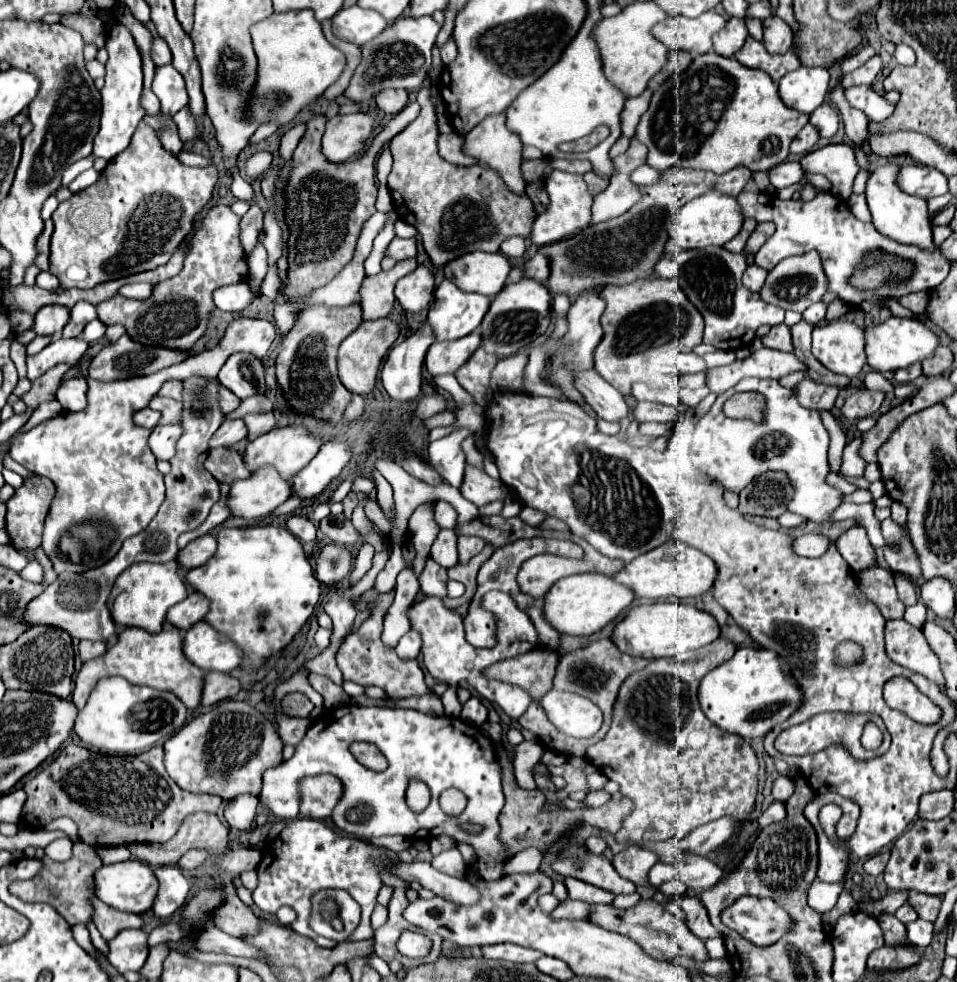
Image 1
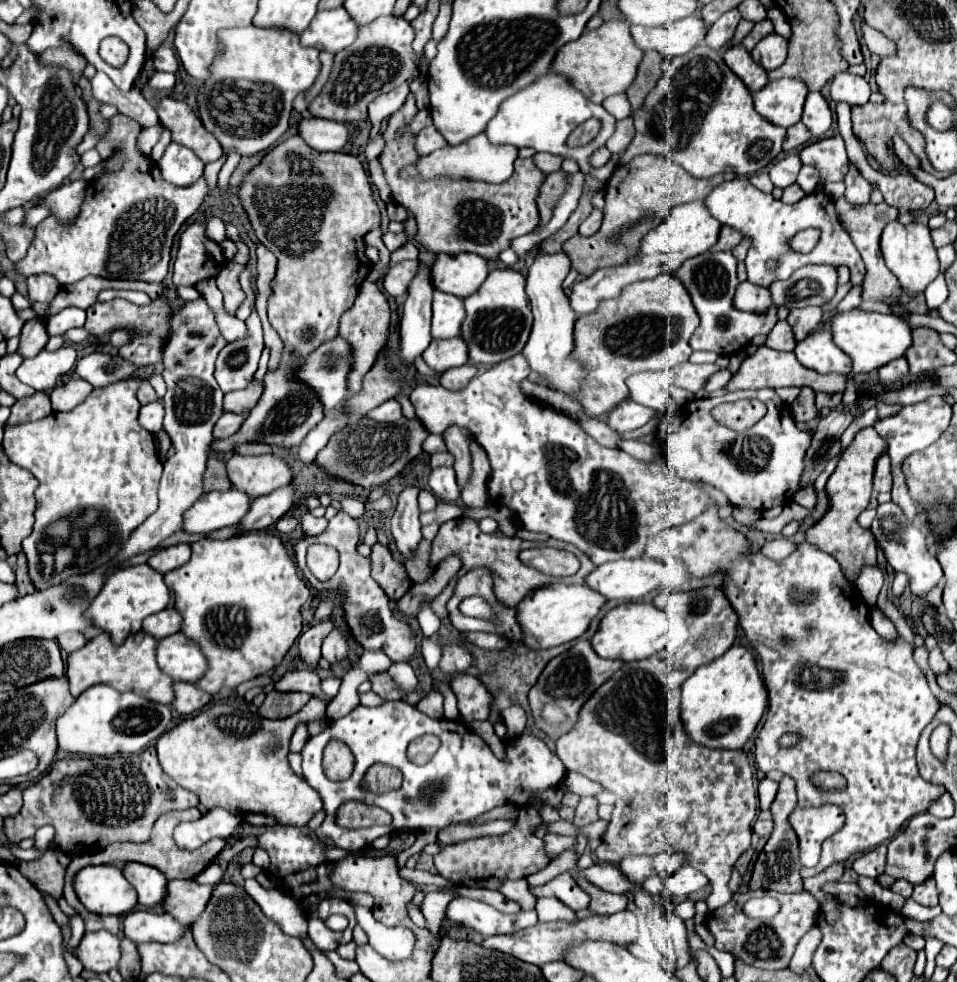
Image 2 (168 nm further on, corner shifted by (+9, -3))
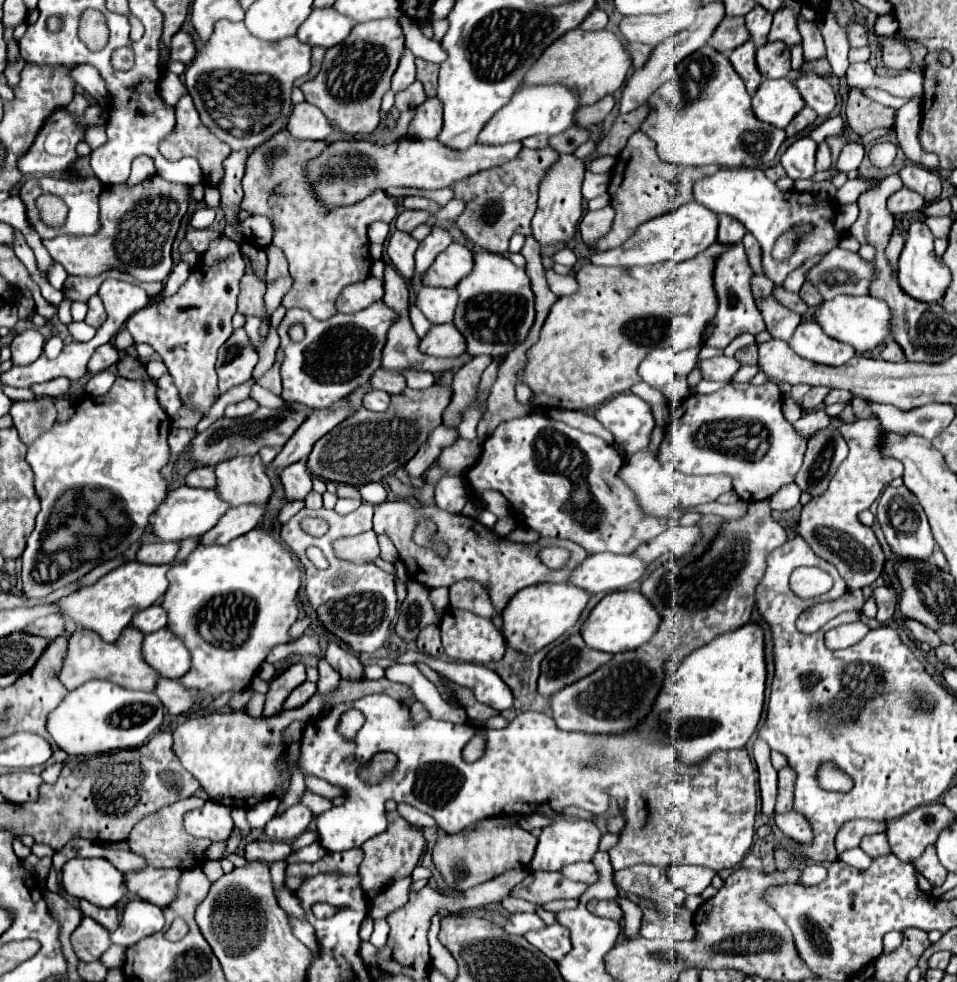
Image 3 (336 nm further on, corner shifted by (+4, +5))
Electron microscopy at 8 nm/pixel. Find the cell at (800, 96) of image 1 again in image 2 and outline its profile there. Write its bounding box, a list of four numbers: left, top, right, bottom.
[754,79,808,127]

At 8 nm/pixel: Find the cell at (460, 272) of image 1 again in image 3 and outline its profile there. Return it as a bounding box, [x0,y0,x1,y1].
[423,243,475,287]

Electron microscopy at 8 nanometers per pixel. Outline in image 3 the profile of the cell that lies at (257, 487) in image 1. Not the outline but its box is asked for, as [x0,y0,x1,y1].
[153,487,229,541]

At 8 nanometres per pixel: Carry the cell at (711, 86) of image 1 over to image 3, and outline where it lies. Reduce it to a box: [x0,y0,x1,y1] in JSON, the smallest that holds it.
[641,45,785,167]

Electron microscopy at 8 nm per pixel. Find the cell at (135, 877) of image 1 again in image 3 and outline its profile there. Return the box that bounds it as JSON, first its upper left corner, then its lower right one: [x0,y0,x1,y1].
[61,859,127,907]

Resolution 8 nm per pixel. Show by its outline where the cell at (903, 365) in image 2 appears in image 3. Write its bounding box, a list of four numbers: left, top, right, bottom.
[881,341,905,361]

